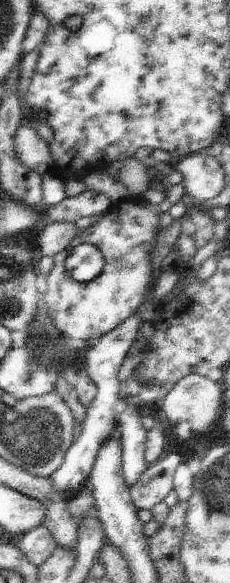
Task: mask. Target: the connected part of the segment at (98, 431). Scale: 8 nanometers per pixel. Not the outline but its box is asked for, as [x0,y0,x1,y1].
[51,314,143,498]

